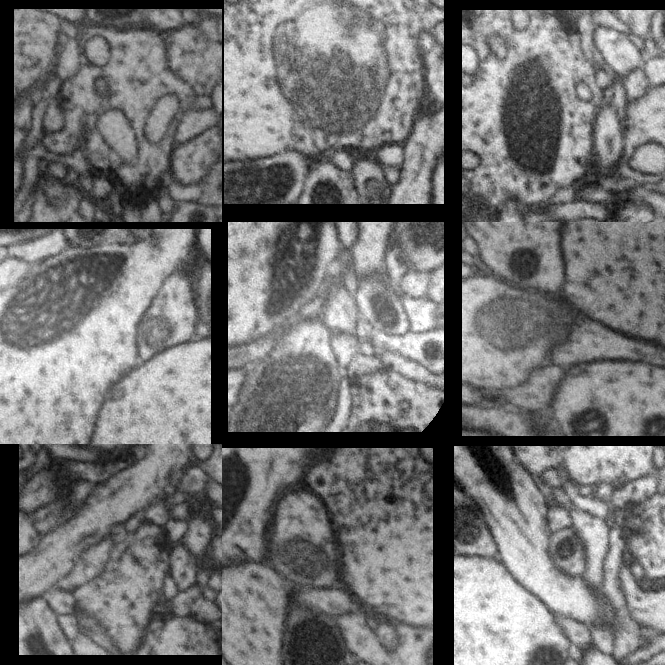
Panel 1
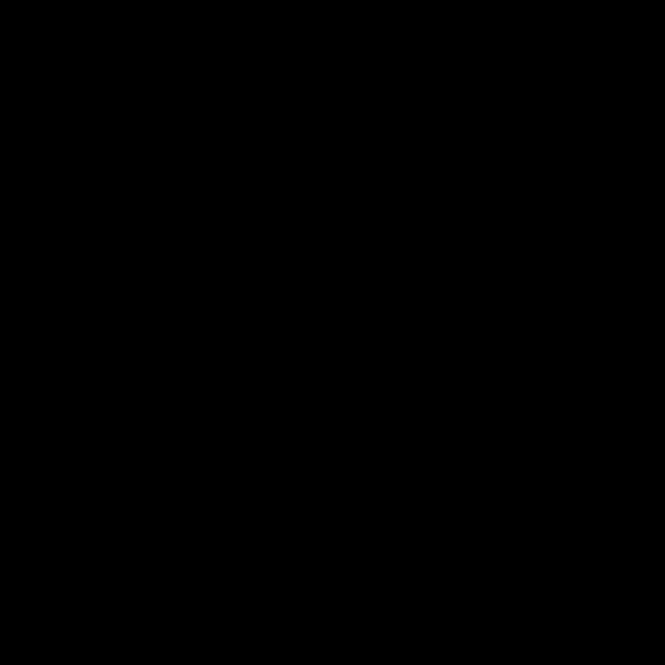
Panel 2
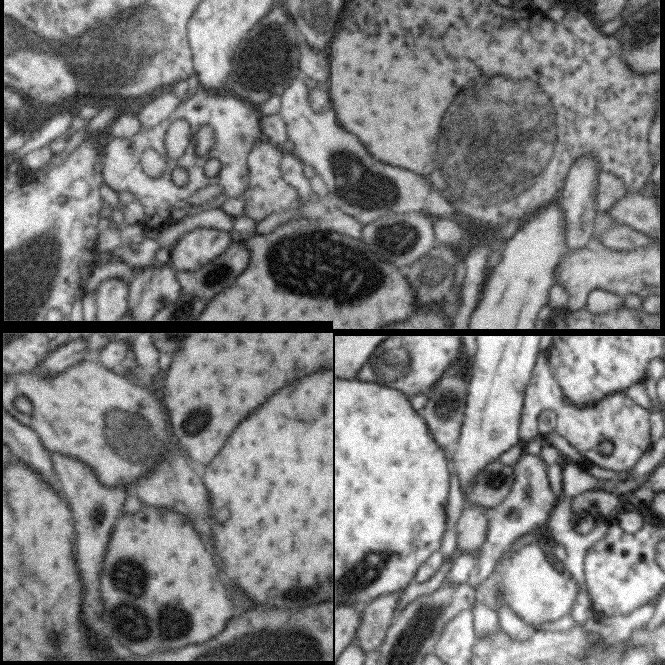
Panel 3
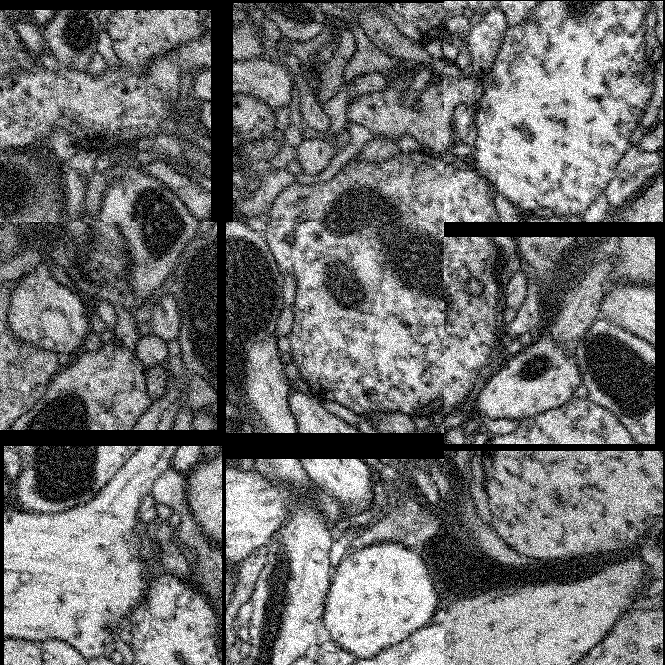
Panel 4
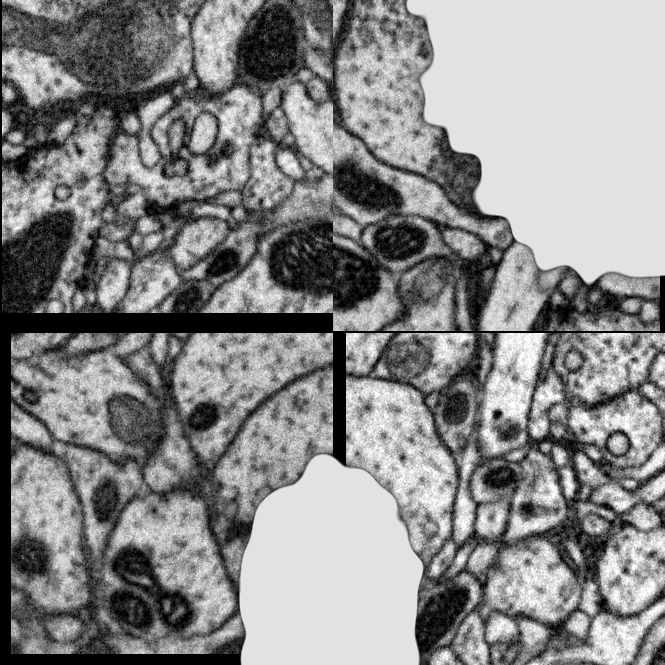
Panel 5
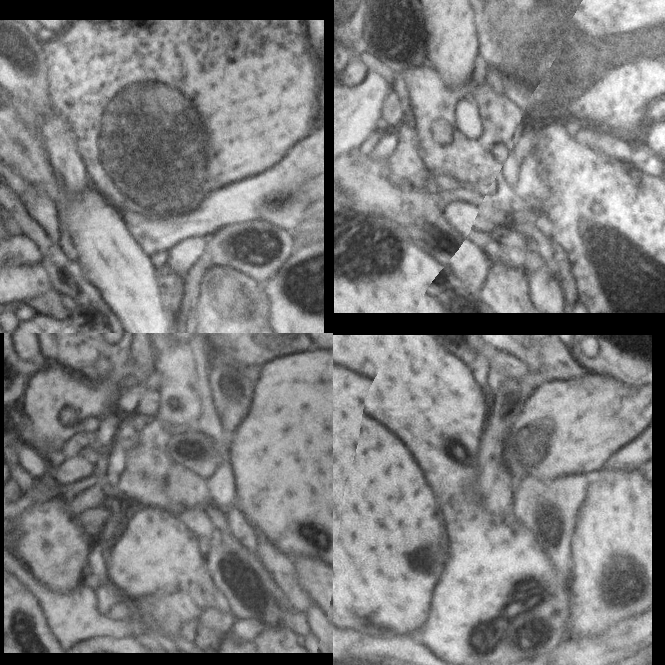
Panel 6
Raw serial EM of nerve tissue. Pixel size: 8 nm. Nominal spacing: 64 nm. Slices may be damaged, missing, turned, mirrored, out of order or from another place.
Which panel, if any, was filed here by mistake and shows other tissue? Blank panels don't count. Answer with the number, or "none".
4

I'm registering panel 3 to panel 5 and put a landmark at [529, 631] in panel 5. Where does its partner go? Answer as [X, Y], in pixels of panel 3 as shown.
[518, 634]

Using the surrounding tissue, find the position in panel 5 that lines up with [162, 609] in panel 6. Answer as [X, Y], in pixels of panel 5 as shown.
[525, 637]

